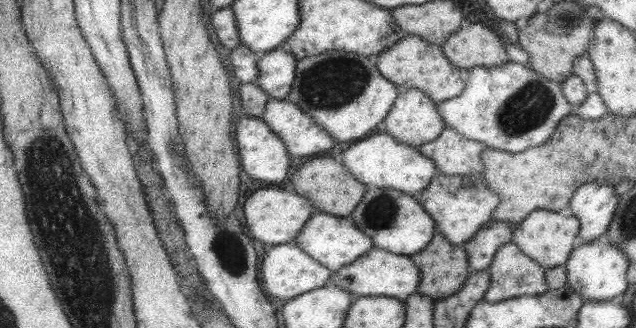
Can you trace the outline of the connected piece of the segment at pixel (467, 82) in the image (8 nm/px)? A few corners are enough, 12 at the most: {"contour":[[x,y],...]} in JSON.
{"contour":[[515,60],[466,71],[436,104],[486,148],[542,145],[572,113],[561,83]]}

